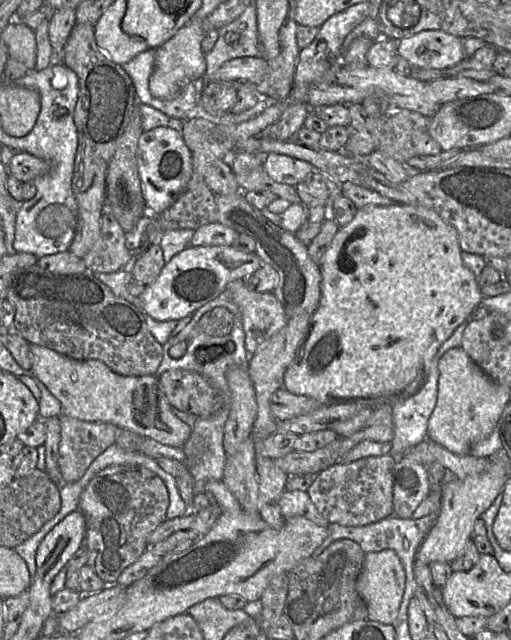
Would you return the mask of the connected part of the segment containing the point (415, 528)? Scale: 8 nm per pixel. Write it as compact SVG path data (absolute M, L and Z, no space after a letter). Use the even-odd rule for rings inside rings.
M432 513L419 519L400 519L394 515L387 517L379 522L366 526L342 526L331 524L328 528L328 535L323 542L316 548L312 556L320 555L331 543L339 539L350 539L357 542L365 554L369 552L379 552L386 549L393 550L399 557L405 572L414 571L414 560L416 551L421 542L434 525L438 513Z

